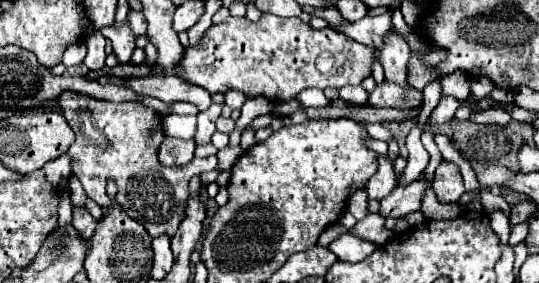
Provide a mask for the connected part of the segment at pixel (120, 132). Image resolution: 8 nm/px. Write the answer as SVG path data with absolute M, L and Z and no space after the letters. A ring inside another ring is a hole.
M66 90L58 98L58 106L68 120L68 124L76 132L76 142L68 148L68 156L72 158L72 174L82 182L86 194L98 202L102 208L110 208L110 204L118 204L132 220L138 220L152 238L160 234L174 236L178 230L182 216L186 216L186 200L188 200L188 182L194 174L202 174L208 170L214 170L218 164L216 156L208 158L194 158L192 164L184 168L166 168L158 160L158 144L164 140L162 130L162 116L154 108L146 108L142 102L108 102L108 100L96 100L84 94L76 94L72 90ZM114 182L118 186L116 196L108 196L106 184Z

